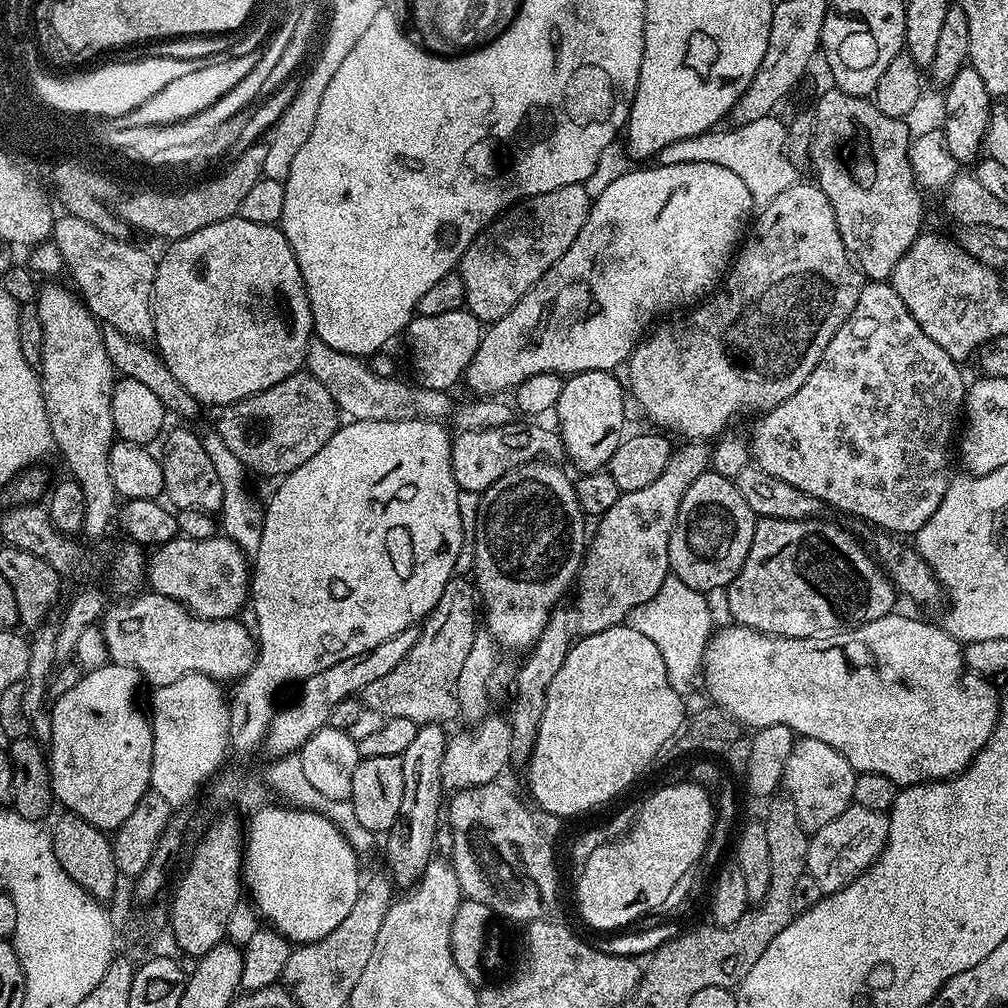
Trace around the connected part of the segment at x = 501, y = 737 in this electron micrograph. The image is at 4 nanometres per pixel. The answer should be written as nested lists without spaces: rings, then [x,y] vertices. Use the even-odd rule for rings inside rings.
[[[489,714],[475,721],[465,732],[456,732],[447,737],[445,756],[441,764],[441,782],[449,793],[460,792],[463,788],[473,788],[490,784],[501,779],[508,759],[513,759],[512,725],[495,714]]]

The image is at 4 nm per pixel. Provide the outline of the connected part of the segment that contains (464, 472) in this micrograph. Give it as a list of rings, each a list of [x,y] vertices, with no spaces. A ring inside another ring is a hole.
[[[513,422],[508,425],[494,426],[493,429],[464,430],[452,442],[452,469],[454,482],[462,491],[482,494],[502,474],[514,470],[531,460],[560,462],[565,459],[564,443],[555,427],[543,428],[540,422]]]

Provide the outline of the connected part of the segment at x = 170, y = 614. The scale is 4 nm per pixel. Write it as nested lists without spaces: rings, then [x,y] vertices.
[[[148,590],[145,596],[136,594],[131,597],[129,604],[116,604],[107,609],[102,616],[102,627],[106,638],[108,659],[113,664],[130,666],[140,673],[145,681],[152,686],[161,688],[170,682],[178,682],[191,672],[206,674],[212,680],[221,682],[235,682],[245,676],[254,666],[258,641],[239,619],[231,620],[203,620],[200,616],[193,616],[188,609],[182,607],[174,598],[166,598],[162,594]]]

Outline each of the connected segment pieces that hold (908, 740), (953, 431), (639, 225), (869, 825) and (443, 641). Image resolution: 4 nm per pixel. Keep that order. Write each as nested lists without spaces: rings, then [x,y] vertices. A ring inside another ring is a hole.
[[[896,615],[883,616],[874,622],[866,622],[846,632],[834,632],[810,638],[768,636],[765,632],[759,632],[735,622],[729,623],[729,628],[717,627],[706,646],[705,670],[702,674],[703,687],[708,687],[708,692],[712,695],[711,703],[745,729],[755,730],[779,724],[790,726],[792,731],[801,737],[818,738],[818,742],[826,742],[826,746],[838,750],[838,754],[845,756],[857,773],[882,774],[890,778],[890,782],[894,782],[897,786],[929,784],[931,780],[951,780],[953,776],[959,776],[971,764],[973,758],[987,746],[988,740],[994,734],[996,723],[1000,721],[1001,693],[996,692],[995,686],[992,685],[995,683],[991,679],[969,669],[960,641],[955,640],[939,623],[927,624],[926,621],[915,620],[912,616]]]
[[[868,282],[861,287],[858,302],[854,306],[852,315],[830,338],[830,346],[822,354],[818,366],[810,374],[810,378],[786,402],[777,408],[769,408],[759,417],[760,422],[750,435],[750,456],[755,467],[766,470],[766,474],[774,474],[774,478],[782,478],[782,482],[790,482],[790,486],[798,486],[798,490],[806,490],[814,498],[818,498],[829,509],[837,508],[848,516],[857,516],[868,524],[877,524],[880,530],[888,534],[914,534],[926,522],[930,522],[930,514],[938,510],[938,502],[948,489],[950,473],[948,473],[948,447],[953,447],[954,437],[958,432],[958,421],[962,416],[964,398],[966,395],[966,379],[960,373],[961,365],[942,350],[937,342],[928,338],[922,332],[922,327],[914,320],[901,298],[895,293],[891,283]]]
[[[685,159],[683,163],[660,164],[657,168],[644,168],[648,166],[633,167],[622,174],[620,178],[611,182],[610,186],[602,191],[600,197],[591,201],[586,222],[582,226],[582,230],[578,230],[578,238],[574,238],[570,250],[566,250],[566,254],[562,254],[562,258],[558,258],[558,262],[554,262],[554,266],[550,266],[550,270],[546,270],[546,274],[542,279],[513,306],[510,314],[493,320],[487,325],[481,338],[480,348],[473,360],[469,362],[469,366],[465,369],[462,377],[463,383],[468,383],[476,391],[473,393],[477,397],[492,398],[497,394],[504,394],[500,392],[506,391],[507,388],[508,391],[515,390],[519,384],[526,382],[526,378],[534,378],[534,374],[550,374],[551,372],[575,374],[589,372],[590,370],[612,372],[616,370],[619,364],[621,367],[627,361],[645,333],[657,321],[672,314],[667,314],[667,312],[672,312],[675,308],[685,307],[684,309],[687,309],[689,306],[703,301],[705,297],[719,289],[738,251],[742,233],[749,227],[750,221],[753,219],[754,201],[750,190],[746,190],[746,186],[742,183],[742,178],[738,178],[738,174],[726,170],[726,166],[714,166],[710,162],[694,162],[689,159]]]
[[[849,806],[834,822],[822,826],[822,830],[811,833],[809,853],[806,854],[807,872],[814,874],[818,886],[827,894],[842,890],[851,880],[869,868],[888,844],[888,818],[883,812],[866,810],[866,806]]]
[[[453,575],[446,586],[442,586],[442,598],[438,598],[432,613],[419,625],[418,642],[410,646],[410,654],[406,654],[386,678],[370,682],[370,686],[358,694],[364,707],[378,710],[378,714],[386,718],[410,718],[410,722],[418,726],[443,725],[446,720],[457,719],[460,716],[456,701],[458,673],[476,637],[476,620],[478,624],[478,593],[473,581],[463,575]]]

